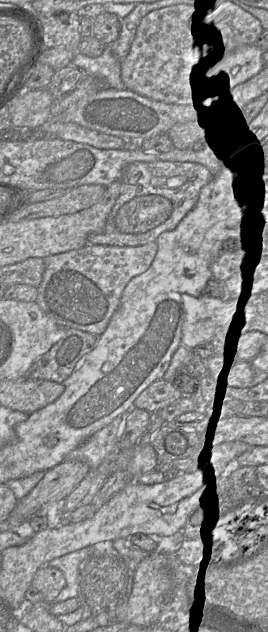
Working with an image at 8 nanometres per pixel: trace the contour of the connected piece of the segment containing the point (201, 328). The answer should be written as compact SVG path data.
M182 294L184 321L180 344L192 349L203 342L216 328L231 322L238 322L246 311L246 305L221 294L193 296Z

